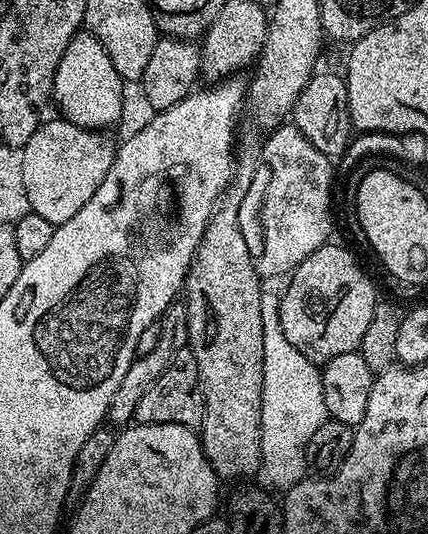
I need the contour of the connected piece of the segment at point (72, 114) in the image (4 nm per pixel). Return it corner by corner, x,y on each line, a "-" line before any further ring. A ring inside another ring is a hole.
79,31
68,43
68,48
64,50
64,59
60,59
60,67
56,67
54,76
54,92
52,94
53,104
58,104
58,109
65,120
82,129
96,129
99,131
109,130
109,125
114,125
122,117
122,88
124,82
112,67
112,59
108,59
108,51
91,35
88,31

